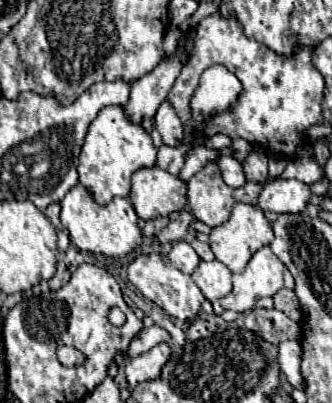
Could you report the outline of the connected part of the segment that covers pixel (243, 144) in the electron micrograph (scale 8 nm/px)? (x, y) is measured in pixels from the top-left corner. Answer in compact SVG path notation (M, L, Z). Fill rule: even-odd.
M240 137L232 141L232 157L236 157L240 163L244 163L250 153L252 153L252 145L248 141L242 141Z

